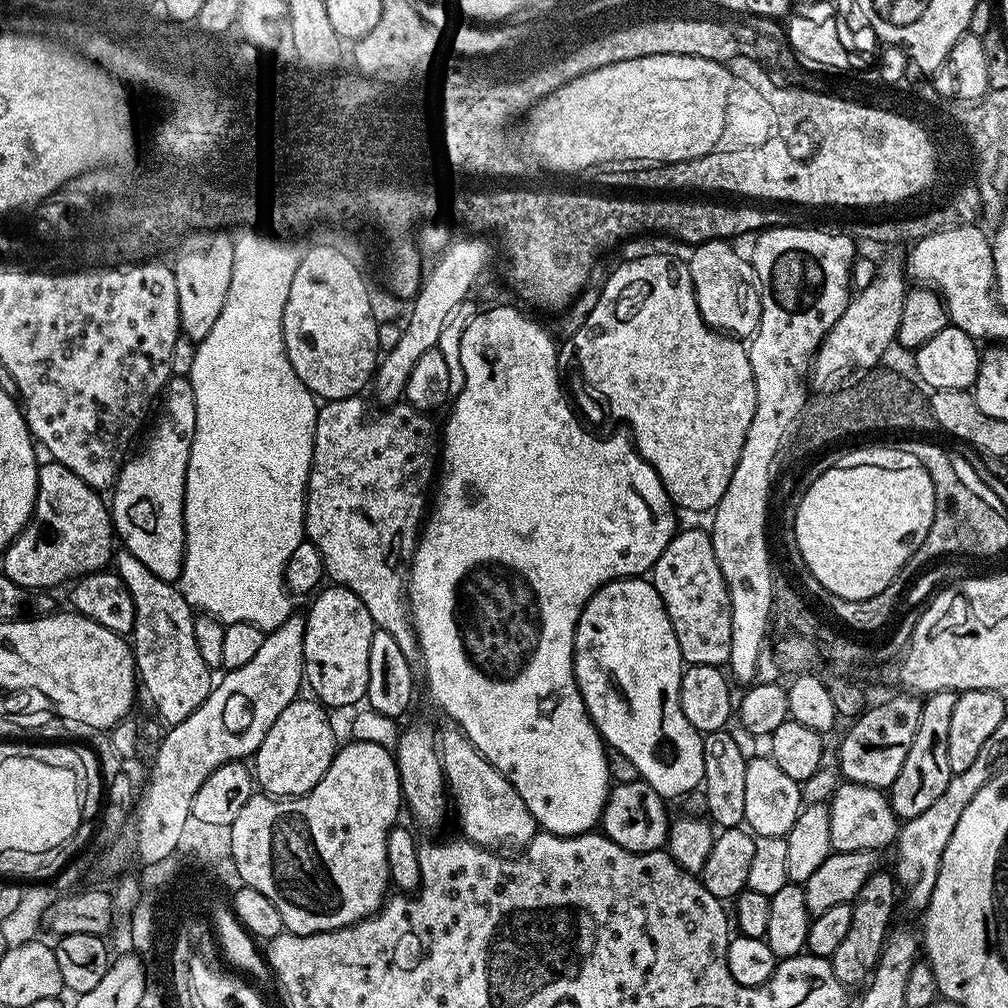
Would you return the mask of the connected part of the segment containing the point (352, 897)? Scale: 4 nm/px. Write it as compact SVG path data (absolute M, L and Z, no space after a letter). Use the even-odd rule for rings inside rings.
M349 739L347 743L348 745L345 748L344 745L337 747L336 756L330 762L326 774L322 774L320 781L306 794L287 798L253 794L246 802L246 806L242 806L238 818L234 818L234 822L231 824L234 862L237 863L238 873L241 874L243 883L247 887L258 890L258 894L266 894L266 898L270 898L270 902L274 902L278 914L282 914L285 929L299 936L329 932L335 928L348 928L352 924L357 924L360 920L365 920L367 916L372 916L380 910L381 904L386 899L386 893L389 891L387 888L390 888L386 842L389 832L397 827L399 820L396 819L400 816L400 808L402 812L400 771L396 765L396 757L386 746L377 746L374 742Z

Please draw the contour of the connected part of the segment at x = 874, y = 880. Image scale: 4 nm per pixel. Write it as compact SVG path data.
M877 870L874 875L866 878L862 890L858 890L855 900L851 903L850 930L830 958L832 973L845 986L860 983L863 985L872 979L872 972L876 969L880 952L884 949L884 942L888 939L890 929L893 927L891 926L892 915L896 912L896 904L898 908L898 885L891 871Z

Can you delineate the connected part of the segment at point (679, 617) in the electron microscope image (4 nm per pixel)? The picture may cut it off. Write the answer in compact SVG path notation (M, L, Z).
M681 527L666 550L662 550L662 558L652 567L650 579L670 614L685 665L727 665L732 633L730 594L714 554L711 535L705 529L703 532L700 528Z

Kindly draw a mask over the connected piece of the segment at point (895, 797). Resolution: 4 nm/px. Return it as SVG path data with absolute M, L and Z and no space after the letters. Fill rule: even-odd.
M934 692L923 701L918 734L914 734L906 762L902 762L902 770L898 770L898 778L894 778L890 789L892 809L901 821L913 820L924 813L942 795L942 790L946 790L954 775L950 770L950 754L946 754L946 746L950 742L950 718L954 718L956 697L955 692Z

